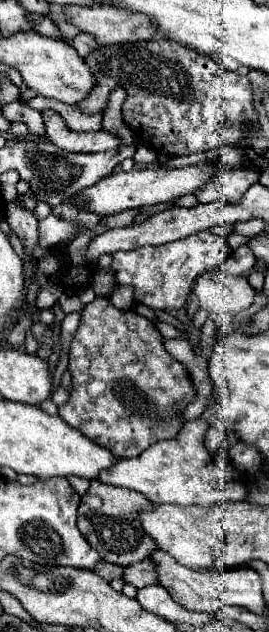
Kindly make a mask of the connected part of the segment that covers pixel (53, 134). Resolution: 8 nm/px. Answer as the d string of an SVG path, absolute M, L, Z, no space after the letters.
M44 110L44 128L46 128L46 138L58 146L60 150L66 152L104 152L104 150L114 150L120 144L120 138L116 134L110 134L106 130L96 130L96 132L74 132L66 126L60 114L54 110Z

